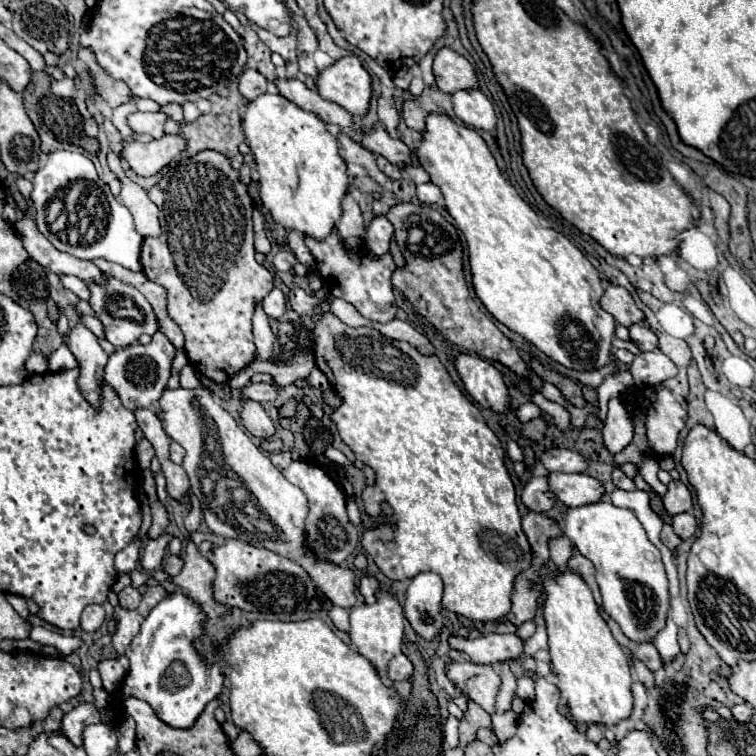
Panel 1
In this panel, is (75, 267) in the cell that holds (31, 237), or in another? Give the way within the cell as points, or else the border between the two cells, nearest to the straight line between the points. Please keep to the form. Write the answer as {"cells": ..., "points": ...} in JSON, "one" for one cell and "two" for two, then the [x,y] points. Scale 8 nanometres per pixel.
{"cells":"one","points":[[52,254]]}

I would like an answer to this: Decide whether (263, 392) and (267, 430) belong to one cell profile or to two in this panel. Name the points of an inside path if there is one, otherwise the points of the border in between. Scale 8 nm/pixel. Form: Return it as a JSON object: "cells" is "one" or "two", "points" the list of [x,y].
{"cells":"two","points":[[243,401],[245,401],[246,399],[256,400],[259,401],[262,405],[266,406]]}

